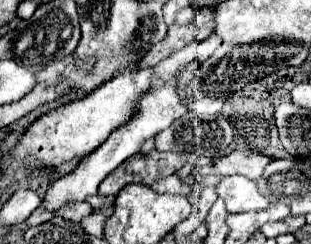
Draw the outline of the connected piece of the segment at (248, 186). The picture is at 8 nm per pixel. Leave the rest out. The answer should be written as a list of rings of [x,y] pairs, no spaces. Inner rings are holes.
[[[228,176],[216,184],[216,194],[226,202],[226,210],[230,214],[264,210],[268,200],[258,192],[256,182],[244,176]]]

